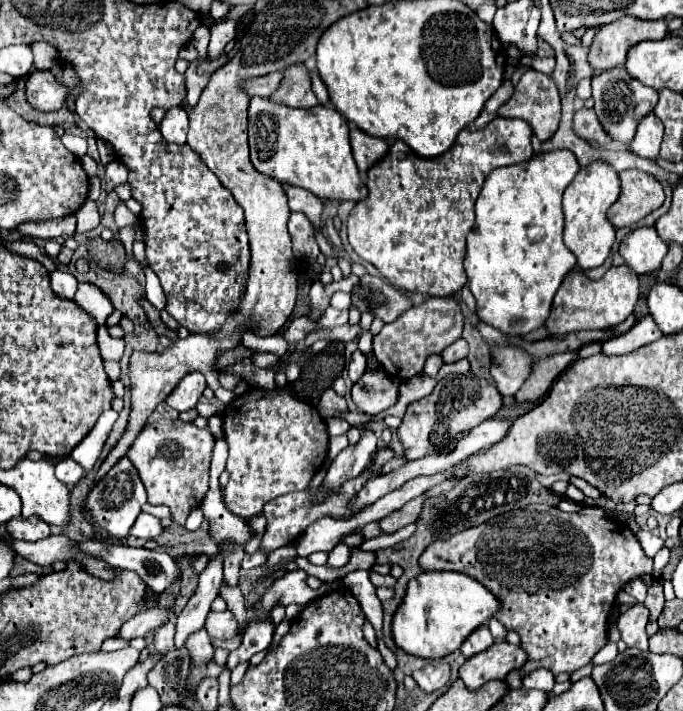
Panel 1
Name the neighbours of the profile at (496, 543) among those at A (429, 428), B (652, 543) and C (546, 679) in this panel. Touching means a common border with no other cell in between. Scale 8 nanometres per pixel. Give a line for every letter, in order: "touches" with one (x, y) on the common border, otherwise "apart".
A: apart
B: touches (642, 549)
C: touches (535, 670)

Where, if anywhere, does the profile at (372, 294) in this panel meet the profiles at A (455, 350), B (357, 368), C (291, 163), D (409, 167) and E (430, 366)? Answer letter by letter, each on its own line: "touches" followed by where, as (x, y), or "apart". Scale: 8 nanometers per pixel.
A: apart
B: apart
C: apart
D: touches (394, 286)
E: apart

